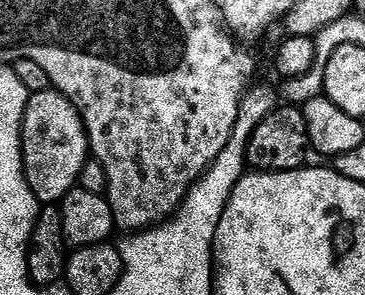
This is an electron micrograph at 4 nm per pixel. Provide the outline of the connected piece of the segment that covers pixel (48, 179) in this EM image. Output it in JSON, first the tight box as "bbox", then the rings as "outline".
{"bbox":[22,90,91,206],"outline":[[[57,90],[35,92],[22,122],[22,160],[26,163],[26,181],[39,205],[54,206],[79,187],[86,156],[91,155],[90,138],[82,113],[67,96]]]}

